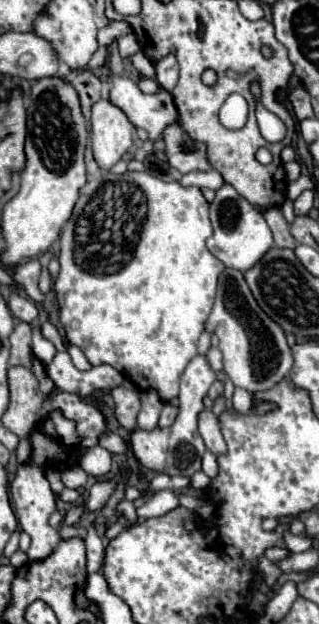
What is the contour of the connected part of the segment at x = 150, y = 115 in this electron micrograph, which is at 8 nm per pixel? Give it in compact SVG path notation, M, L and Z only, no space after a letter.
M113 77L111 81L111 103L121 107L129 121L139 129L145 129L151 139L161 137L163 129L171 125L171 121L177 121L177 107L171 93L159 89L159 93L147 95L127 77Z

